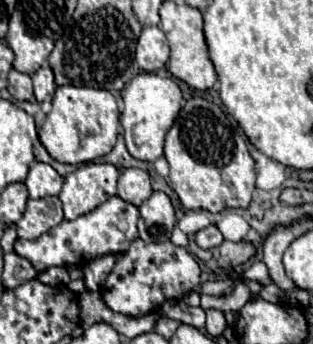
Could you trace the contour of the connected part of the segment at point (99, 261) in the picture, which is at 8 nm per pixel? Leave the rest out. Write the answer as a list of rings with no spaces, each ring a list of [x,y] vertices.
[[[106,254],[104,258],[96,258],[92,262],[88,262],[84,266],[84,280],[86,280],[86,288],[88,290],[100,290],[100,286],[104,284],[106,276],[110,274],[112,266],[116,264],[118,256],[116,254]]]

